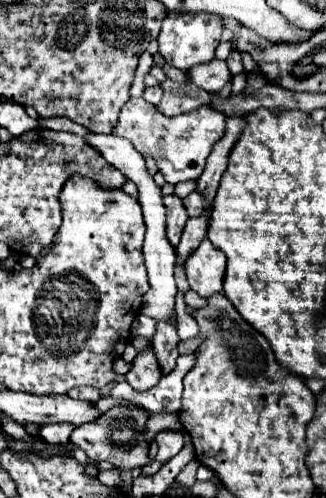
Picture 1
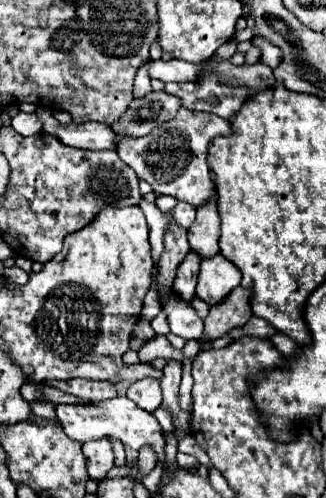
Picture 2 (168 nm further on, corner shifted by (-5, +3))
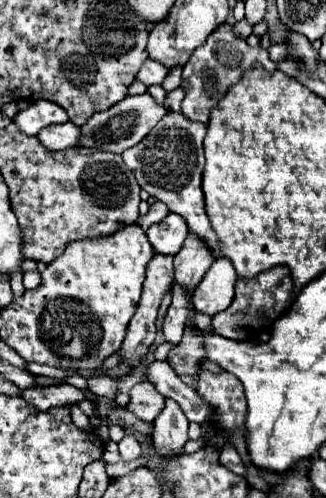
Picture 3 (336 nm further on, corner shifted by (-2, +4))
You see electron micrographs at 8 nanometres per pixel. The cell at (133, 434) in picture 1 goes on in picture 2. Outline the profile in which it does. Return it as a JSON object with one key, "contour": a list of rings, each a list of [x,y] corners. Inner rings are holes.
{"contour":[[[96,439],[88,441],[82,445],[82,451],[88,461],[88,473],[92,479],[102,481],[106,473],[114,465],[114,449],[112,449],[112,439]]]}

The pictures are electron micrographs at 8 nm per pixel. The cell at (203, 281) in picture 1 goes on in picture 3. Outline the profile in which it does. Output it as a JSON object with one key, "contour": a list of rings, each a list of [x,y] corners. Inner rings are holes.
{"contour":[[[219,258],[217,262],[213,262],[213,266],[207,270],[203,282],[193,294],[195,310],[207,316],[215,316],[217,312],[229,308],[233,300],[235,280],[237,272],[227,258]]]}

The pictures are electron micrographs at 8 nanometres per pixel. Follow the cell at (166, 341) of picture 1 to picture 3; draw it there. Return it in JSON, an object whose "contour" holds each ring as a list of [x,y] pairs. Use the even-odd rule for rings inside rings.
{"contour":[[[165,400],[165,408],[155,418],[153,430],[153,446],[161,458],[183,454],[183,446],[187,444],[187,418],[175,400]]]}

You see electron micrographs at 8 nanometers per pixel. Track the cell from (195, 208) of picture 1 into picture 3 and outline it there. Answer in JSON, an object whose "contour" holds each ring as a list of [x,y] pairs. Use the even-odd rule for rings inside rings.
{"contour":[[[167,214],[165,220],[149,226],[147,230],[147,238],[153,250],[165,256],[175,256],[181,250],[185,236],[187,236],[185,220],[181,220],[177,214]]]}

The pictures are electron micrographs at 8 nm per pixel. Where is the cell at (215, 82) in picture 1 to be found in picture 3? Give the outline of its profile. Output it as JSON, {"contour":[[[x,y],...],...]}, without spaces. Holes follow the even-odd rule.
{"contour":[[[145,60],[141,70],[137,72],[137,80],[141,80],[145,86],[153,86],[153,84],[161,84],[167,78],[167,68],[161,66],[155,60]]]}

